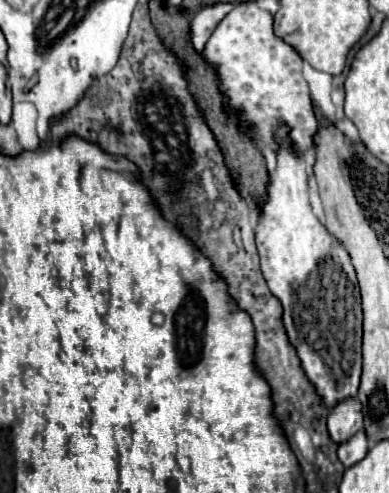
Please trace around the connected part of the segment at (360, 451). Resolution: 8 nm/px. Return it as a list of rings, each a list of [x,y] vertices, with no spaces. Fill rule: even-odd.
[[[363,430],[357,432],[353,438],[349,438],[345,444],[341,444],[339,450],[337,450],[337,454],[339,454],[345,468],[355,466],[361,458],[365,458],[367,452],[369,452],[369,442],[367,442]]]

